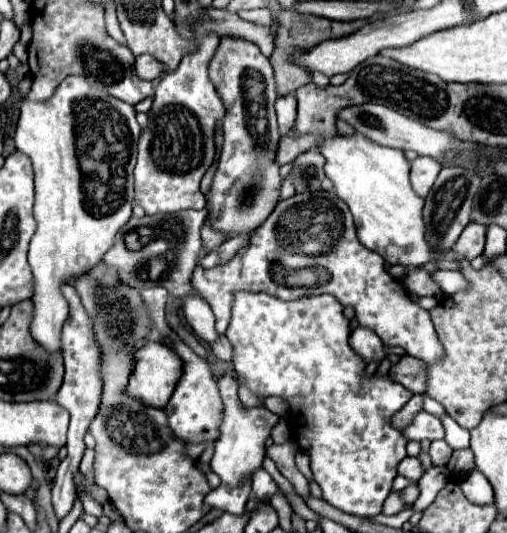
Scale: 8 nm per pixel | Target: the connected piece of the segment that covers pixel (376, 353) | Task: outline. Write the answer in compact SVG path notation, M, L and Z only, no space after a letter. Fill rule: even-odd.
M358 326L352 336L350 336L350 344L352 348L366 360L366 362L378 362L386 356L382 340L378 338L378 334L370 328Z

